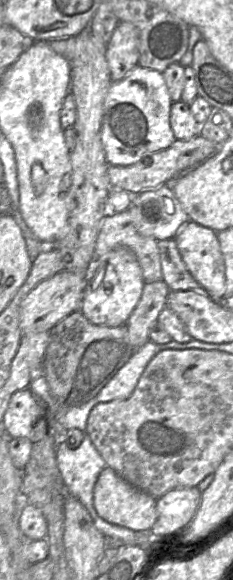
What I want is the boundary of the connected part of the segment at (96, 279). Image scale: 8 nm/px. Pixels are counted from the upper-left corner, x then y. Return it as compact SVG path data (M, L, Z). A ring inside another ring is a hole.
M118 247L94 258L85 272L88 284L80 311L95 325L117 327L127 322L142 295L145 281L135 255L125 247Z

